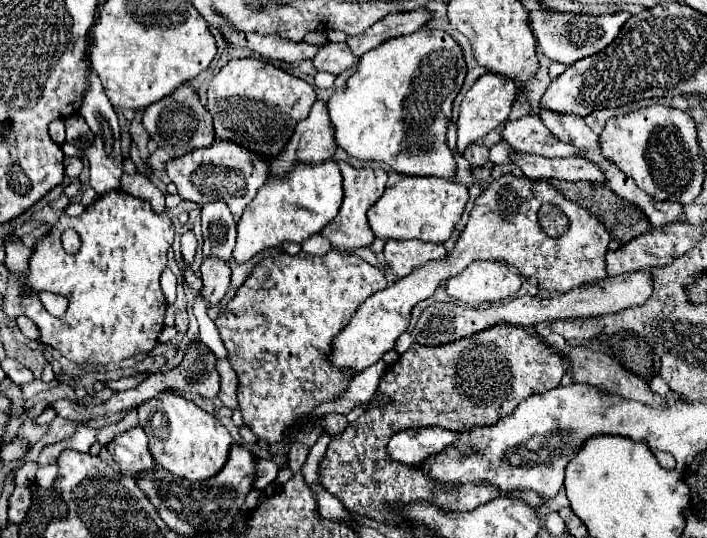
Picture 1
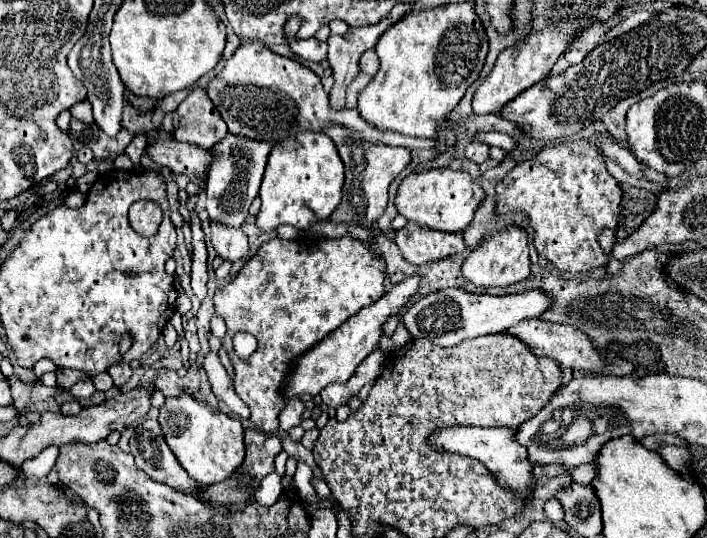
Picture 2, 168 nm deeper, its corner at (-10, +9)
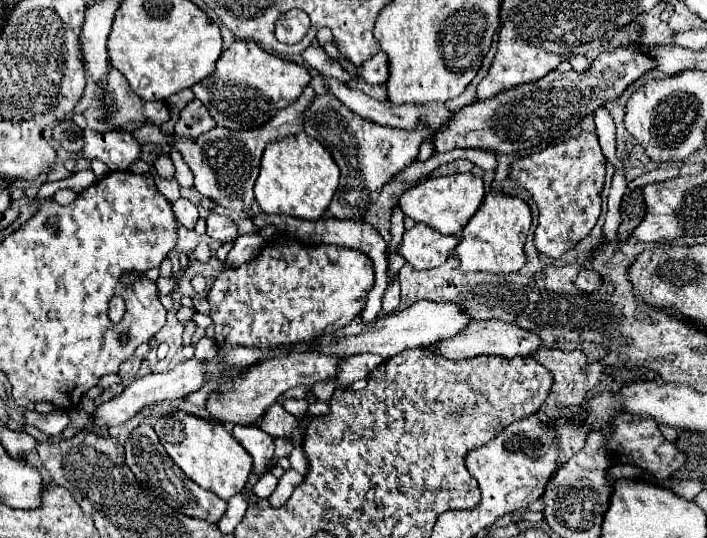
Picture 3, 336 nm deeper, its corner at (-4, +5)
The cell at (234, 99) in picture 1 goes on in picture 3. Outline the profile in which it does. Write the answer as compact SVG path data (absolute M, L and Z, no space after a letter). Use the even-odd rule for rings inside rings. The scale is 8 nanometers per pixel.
M234 41L222 51L216 61L216 71L192 87L196 99L200 99L216 125L230 129L262 127L276 111L294 103L304 87L310 83L306 67L292 61L284 61L276 55L262 51L254 41Z

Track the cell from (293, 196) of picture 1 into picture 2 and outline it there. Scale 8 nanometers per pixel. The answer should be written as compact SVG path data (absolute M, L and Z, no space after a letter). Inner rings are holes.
M304 131L276 143L268 155L266 173L260 187L262 207L256 215L256 227L266 233L278 225L292 225L296 229L312 227L318 221L326 221L340 205L344 187L342 159L326 133Z

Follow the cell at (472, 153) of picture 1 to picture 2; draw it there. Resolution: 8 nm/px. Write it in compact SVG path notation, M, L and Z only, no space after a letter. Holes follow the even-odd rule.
M472 141L468 147L466 147L466 157L472 161L472 163L484 163L490 155L488 155L488 145L482 143L482 141Z

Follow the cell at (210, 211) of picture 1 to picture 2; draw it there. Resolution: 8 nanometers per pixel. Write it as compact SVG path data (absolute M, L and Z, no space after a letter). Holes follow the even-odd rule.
M226 135L216 147L212 147L214 163L208 171L206 187L206 211L212 223L222 223L228 227L242 227L252 199L258 195L266 159L270 153L270 143L252 143L252 139L236 139L236 135Z

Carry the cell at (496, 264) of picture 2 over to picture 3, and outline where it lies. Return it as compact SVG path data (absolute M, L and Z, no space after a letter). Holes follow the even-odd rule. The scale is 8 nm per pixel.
M504 191L486 193L480 209L462 229L456 253L460 257L460 269L468 271L488 271L488 273L516 273L526 263L524 241L532 225L532 213L524 199L506 195Z

